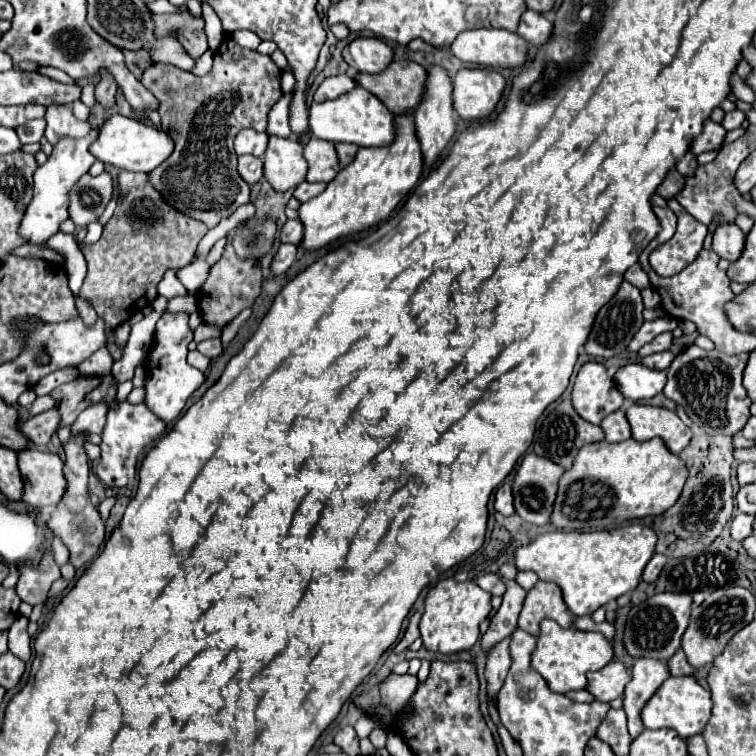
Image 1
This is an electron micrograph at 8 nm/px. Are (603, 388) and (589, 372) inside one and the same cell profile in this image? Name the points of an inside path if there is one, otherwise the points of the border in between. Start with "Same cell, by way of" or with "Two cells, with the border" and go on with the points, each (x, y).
Same cell, by way of (597, 379)

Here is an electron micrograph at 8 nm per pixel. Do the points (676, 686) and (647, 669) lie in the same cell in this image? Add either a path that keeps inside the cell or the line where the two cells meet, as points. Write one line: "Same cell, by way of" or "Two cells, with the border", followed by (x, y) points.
Two cells, with the border (645, 728), (641, 718), (642, 709), (649, 703), (649, 700), (662, 686), (662, 683), (671, 676)

